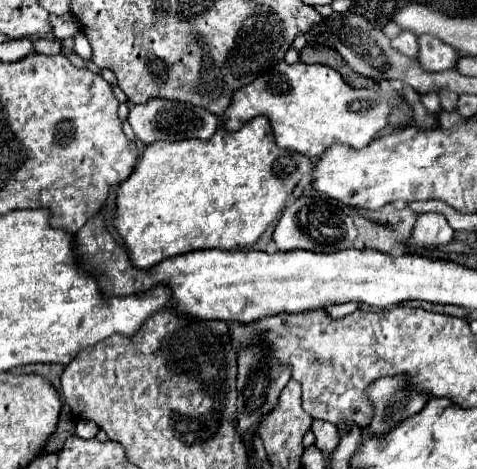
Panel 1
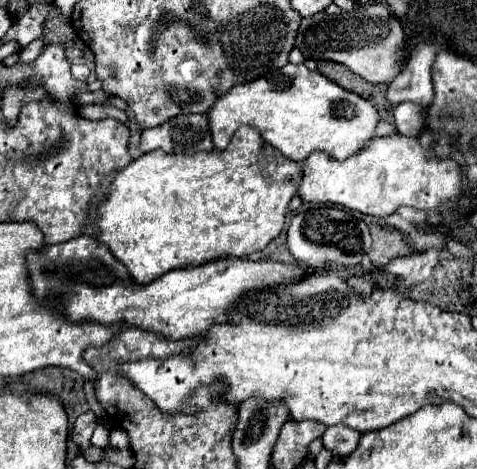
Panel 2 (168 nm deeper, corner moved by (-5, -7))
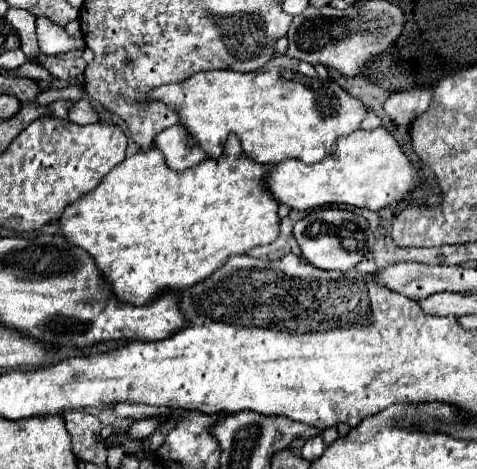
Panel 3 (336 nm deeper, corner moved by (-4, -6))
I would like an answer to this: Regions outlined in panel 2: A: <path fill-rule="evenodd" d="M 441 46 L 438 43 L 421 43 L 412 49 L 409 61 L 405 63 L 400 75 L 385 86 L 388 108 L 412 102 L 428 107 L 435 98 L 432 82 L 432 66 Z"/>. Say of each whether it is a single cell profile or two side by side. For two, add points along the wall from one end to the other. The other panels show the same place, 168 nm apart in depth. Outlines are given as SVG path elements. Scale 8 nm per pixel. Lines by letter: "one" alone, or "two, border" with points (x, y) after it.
A: one

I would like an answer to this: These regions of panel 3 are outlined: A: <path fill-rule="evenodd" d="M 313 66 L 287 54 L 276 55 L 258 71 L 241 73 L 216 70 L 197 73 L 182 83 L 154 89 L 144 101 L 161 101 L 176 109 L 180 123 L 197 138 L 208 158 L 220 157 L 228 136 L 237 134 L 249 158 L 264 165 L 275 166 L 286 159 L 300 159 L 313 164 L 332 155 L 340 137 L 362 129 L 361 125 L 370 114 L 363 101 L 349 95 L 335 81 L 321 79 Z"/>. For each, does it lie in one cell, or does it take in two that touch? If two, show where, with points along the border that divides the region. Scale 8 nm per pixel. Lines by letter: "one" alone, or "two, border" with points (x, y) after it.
A: one

